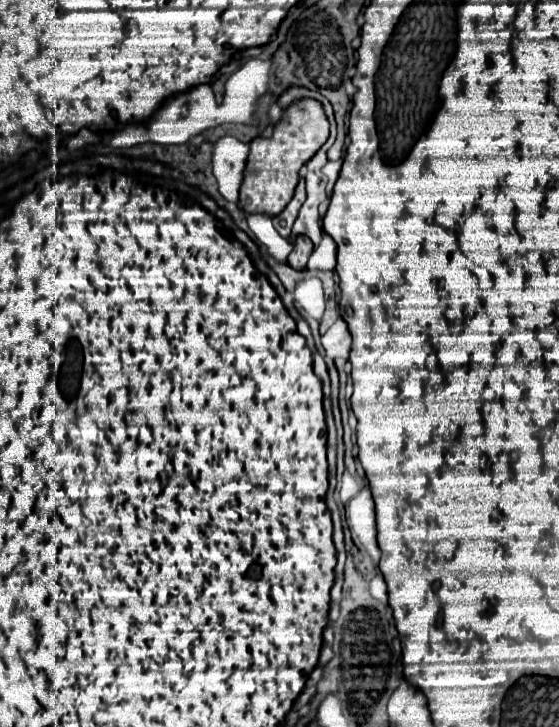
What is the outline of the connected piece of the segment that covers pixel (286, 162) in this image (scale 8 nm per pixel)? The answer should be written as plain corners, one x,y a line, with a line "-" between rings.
297,99
283,109
281,119
273,127
271,137
255,137
249,143
249,157
245,177
239,193
239,205
245,213
269,213
277,215
291,201
291,195
299,181
299,169
313,157
315,151
329,137
329,121
323,105
317,99

